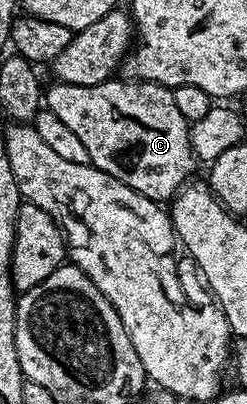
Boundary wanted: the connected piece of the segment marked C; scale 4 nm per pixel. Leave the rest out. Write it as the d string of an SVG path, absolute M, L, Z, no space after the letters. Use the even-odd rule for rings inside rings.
M58 80L52 81L52 86L48 85L45 90L46 109L51 110L53 116L59 117L59 119L79 137L81 144L85 144L85 149L89 151L89 156L91 157L91 165L98 168L101 172L113 176L113 180L121 180L121 184L133 188L133 192L137 192L149 200L160 204L170 203L175 195L178 194L184 186L188 185L189 179L192 177L190 174L194 172L195 166L197 167L197 159L191 147L191 128L185 120L185 116L181 116L181 111L177 109L175 91L170 86L162 86L156 82L136 82L134 80L122 80L123 82L115 81L116 80L108 80L101 84L93 84L92 86L65 84Z

